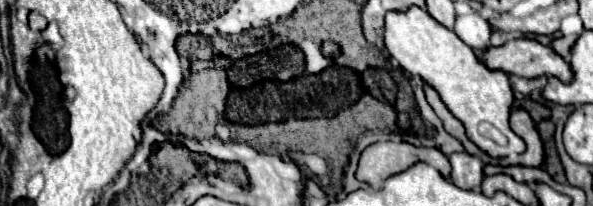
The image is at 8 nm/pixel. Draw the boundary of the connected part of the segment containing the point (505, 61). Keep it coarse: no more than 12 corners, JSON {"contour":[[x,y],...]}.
{"contour":[[530,38],[484,50],[492,70],[528,80],[556,76],[568,84],[570,64]]}

